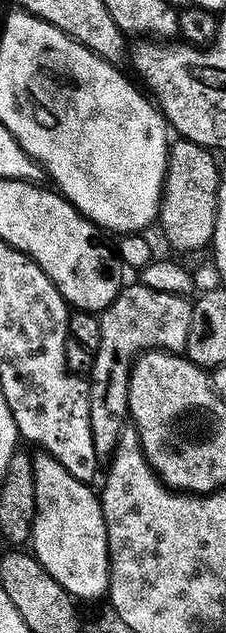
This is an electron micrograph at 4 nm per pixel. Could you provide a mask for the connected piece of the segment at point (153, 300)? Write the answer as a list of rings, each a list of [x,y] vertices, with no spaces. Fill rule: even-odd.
[[[140,281],[122,288],[110,307],[100,312],[103,341],[99,349],[93,352],[93,367],[89,370],[89,412],[91,413],[91,437],[95,441],[98,456],[109,457],[117,446],[122,431],[126,430],[129,414],[129,375],[133,371],[133,362],[138,355],[146,351],[184,352],[187,337],[191,333],[193,303],[184,295],[159,292],[158,289],[145,287]]]

